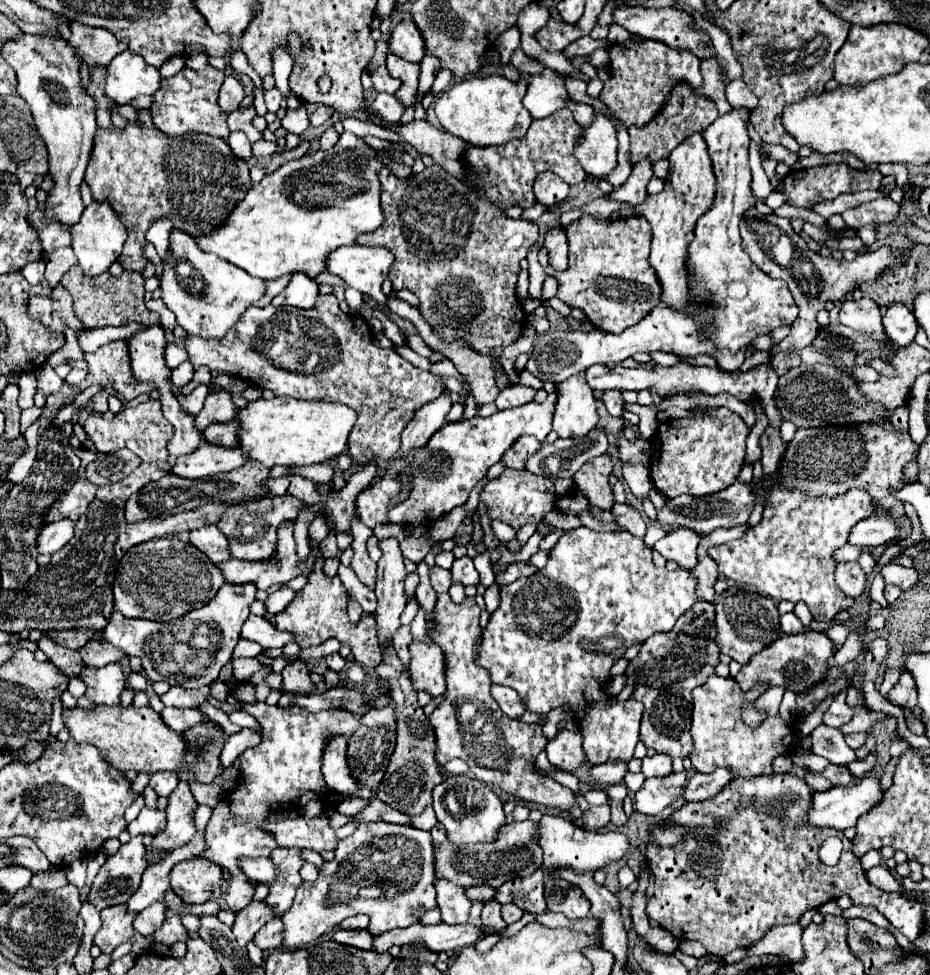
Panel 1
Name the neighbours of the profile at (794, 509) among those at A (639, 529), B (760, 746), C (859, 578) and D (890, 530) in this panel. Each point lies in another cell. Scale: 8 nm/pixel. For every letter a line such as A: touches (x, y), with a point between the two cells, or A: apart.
A: apart
B: apart
C: touches (839, 586)
D: touches (856, 523)

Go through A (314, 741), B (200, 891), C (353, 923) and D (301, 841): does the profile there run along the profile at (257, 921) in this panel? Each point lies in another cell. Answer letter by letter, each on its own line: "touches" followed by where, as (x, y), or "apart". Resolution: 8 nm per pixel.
A: touches (244, 907)
B: apart
C: apart
D: apart

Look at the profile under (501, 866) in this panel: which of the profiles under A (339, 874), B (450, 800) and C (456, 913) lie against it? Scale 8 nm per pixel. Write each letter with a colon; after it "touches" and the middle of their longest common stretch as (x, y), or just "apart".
A: touches (434, 854)
B: touches (468, 843)
C: touches (450, 881)

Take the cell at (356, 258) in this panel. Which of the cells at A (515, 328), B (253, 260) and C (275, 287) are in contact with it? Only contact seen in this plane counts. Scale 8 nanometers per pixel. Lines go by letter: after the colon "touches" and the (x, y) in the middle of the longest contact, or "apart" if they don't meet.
A: touches (383, 247)
B: touches (334, 251)
C: apart

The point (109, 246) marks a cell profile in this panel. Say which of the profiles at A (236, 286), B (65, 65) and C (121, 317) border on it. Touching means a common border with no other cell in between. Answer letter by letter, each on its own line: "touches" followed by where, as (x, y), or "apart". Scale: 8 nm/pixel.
A: apart
B: touches (80, 217)
C: touches (89, 275)

